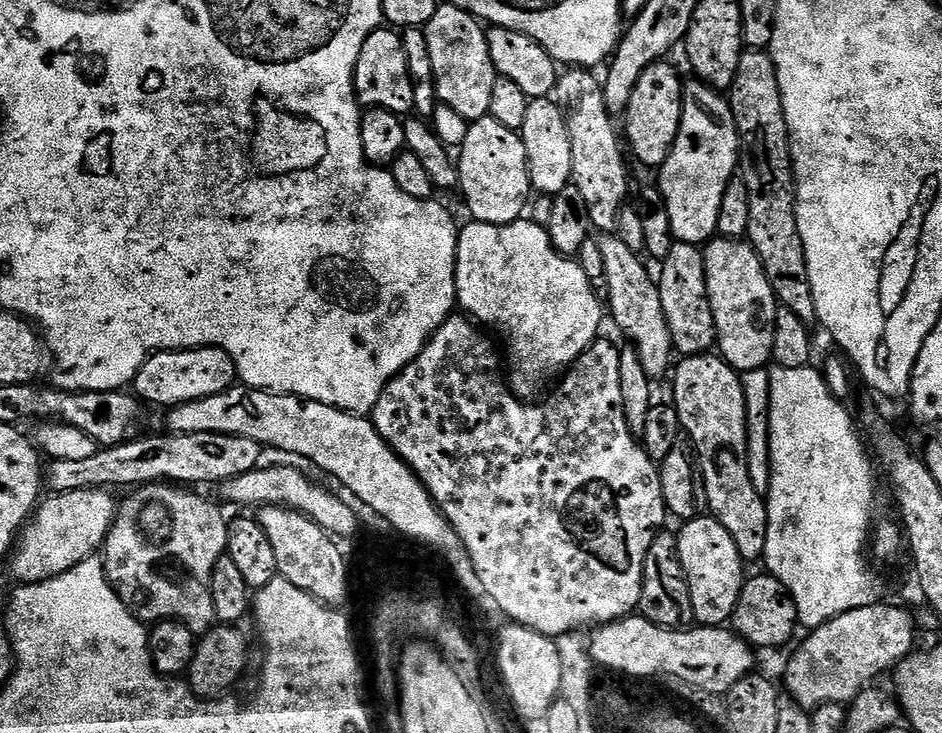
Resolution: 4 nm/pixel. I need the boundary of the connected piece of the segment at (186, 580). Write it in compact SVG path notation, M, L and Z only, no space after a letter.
M168 482L158 484L142 484L127 493L128 496L123 501L119 501L116 509L116 519L112 522L112 529L109 530L108 536L104 539L102 545L102 563L104 565L104 573L108 576L108 583L115 588L116 593L120 595L121 600L132 602L136 600L161 600L161 604L135 604L131 605L132 615L141 622L155 622L157 620L177 620L182 622L190 629L191 632L203 634L217 623L216 615L214 614L214 602L212 601L212 574L215 570L215 564L220 556L225 555L228 551L226 546L226 538L228 537L228 520L223 516L210 501L204 496L199 496L199 491L189 490L184 486L173 486Z

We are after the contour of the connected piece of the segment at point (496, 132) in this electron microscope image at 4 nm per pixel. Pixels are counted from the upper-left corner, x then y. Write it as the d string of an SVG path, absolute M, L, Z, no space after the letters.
M490 115L471 121L466 142L458 149L458 169L458 188L464 191L464 200L472 211L473 221L482 224L513 224L525 215L534 189L528 173L526 146L519 132L502 126L502 122Z

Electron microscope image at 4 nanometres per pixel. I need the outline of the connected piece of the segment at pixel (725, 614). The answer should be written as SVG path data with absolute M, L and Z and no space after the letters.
M710 514L689 520L676 536L676 556L684 571L690 590L692 614L697 625L705 628L719 628L731 621L738 606L738 594L746 579L745 557L741 556L730 530L722 526Z

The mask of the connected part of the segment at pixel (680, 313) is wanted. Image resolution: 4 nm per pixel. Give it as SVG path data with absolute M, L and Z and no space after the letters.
M679 242L673 243L669 247L668 252L662 257L662 263L664 264L660 268L660 276L658 272L658 283L660 286L660 297L662 298L662 310L666 314L666 322L668 323L668 329L670 330L670 338L672 339L673 349L681 357L686 356L702 356L713 351L714 345L717 343L716 327L714 326L714 314L710 310L710 302L708 301L708 291L706 290L706 266L704 265L704 253L695 244L682 244Z

